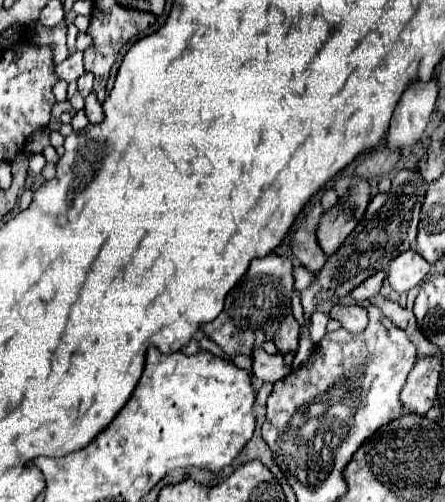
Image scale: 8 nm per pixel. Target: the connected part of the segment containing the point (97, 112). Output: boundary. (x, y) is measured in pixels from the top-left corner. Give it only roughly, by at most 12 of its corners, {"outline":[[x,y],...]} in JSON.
{"outline":[[94,93],[86,97],[84,113],[92,125],[104,119]]}

